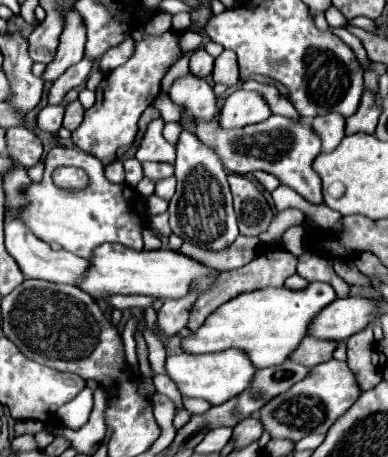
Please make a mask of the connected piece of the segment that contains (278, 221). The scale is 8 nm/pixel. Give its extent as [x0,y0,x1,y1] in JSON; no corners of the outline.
[261,208,305,244]

